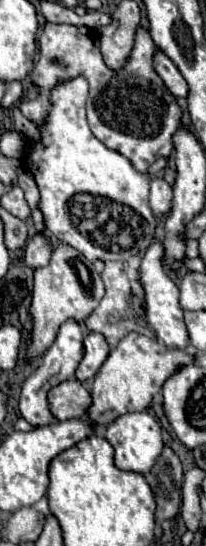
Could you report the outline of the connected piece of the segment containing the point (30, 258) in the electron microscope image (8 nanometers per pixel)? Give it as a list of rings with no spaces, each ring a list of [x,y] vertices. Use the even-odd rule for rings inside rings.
[[[35,234],[27,242],[27,248],[25,248],[25,264],[27,264],[27,268],[35,270],[35,268],[41,268],[41,266],[47,266],[49,256],[51,256],[51,240],[49,240],[49,236],[37,236]]]

